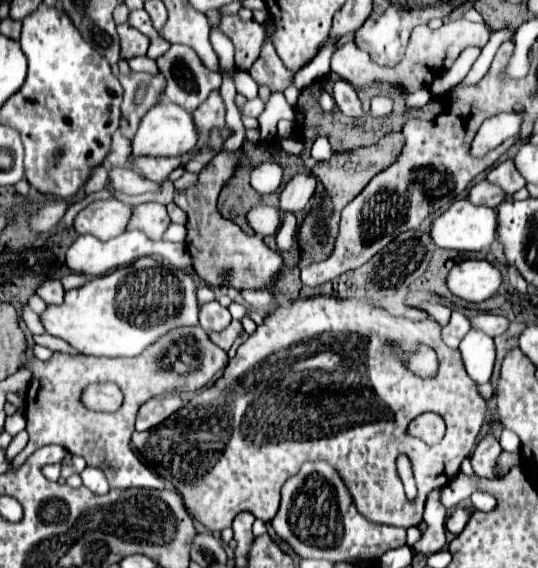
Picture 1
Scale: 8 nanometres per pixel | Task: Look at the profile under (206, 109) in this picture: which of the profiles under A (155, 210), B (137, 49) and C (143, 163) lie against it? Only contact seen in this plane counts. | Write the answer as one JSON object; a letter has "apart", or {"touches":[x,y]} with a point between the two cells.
{"A":"apart","B":"apart","C":"apart"}

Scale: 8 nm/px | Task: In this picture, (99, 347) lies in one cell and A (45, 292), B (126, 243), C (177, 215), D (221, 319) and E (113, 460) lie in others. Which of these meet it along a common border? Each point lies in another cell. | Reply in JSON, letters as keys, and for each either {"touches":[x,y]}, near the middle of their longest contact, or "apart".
{"A":{"touches":[59,303]},"B":{"touches":[121,267]},"C":"apart","D":{"touches":[198,314]},"E":{"touches":[144,350]}}

